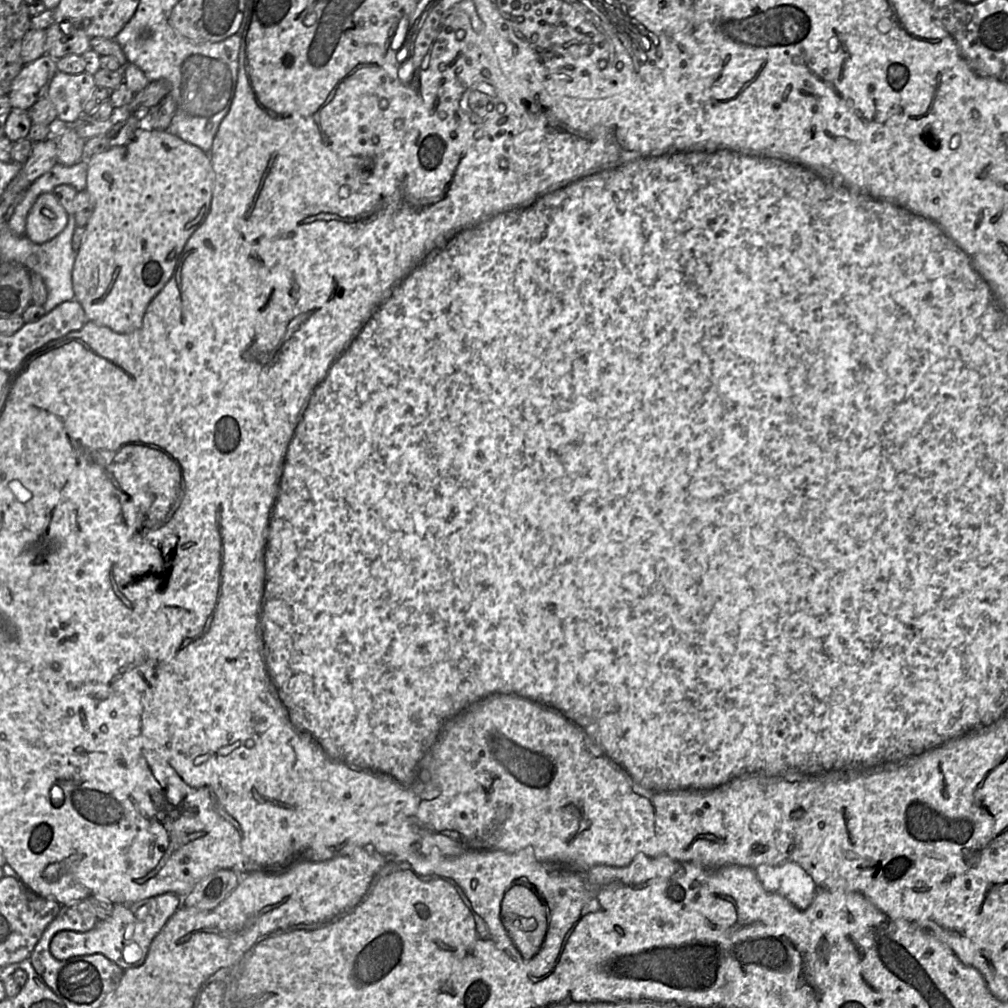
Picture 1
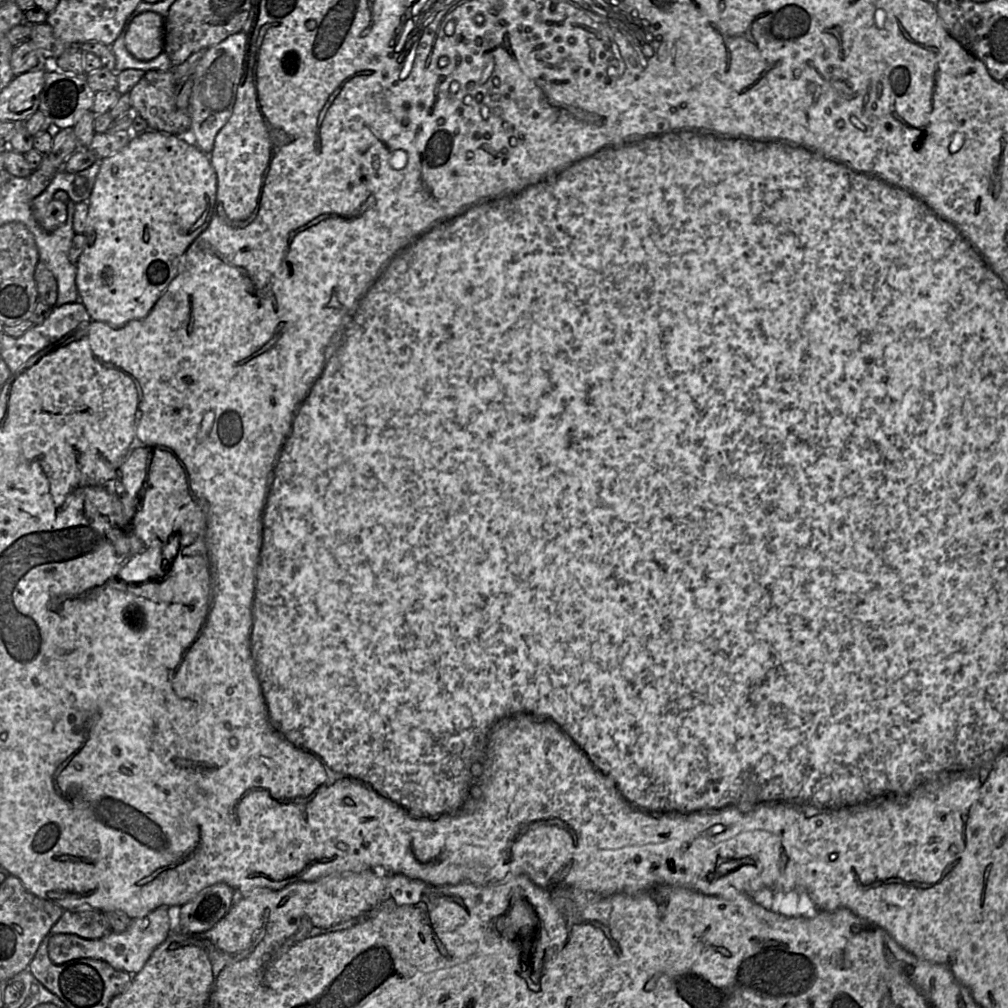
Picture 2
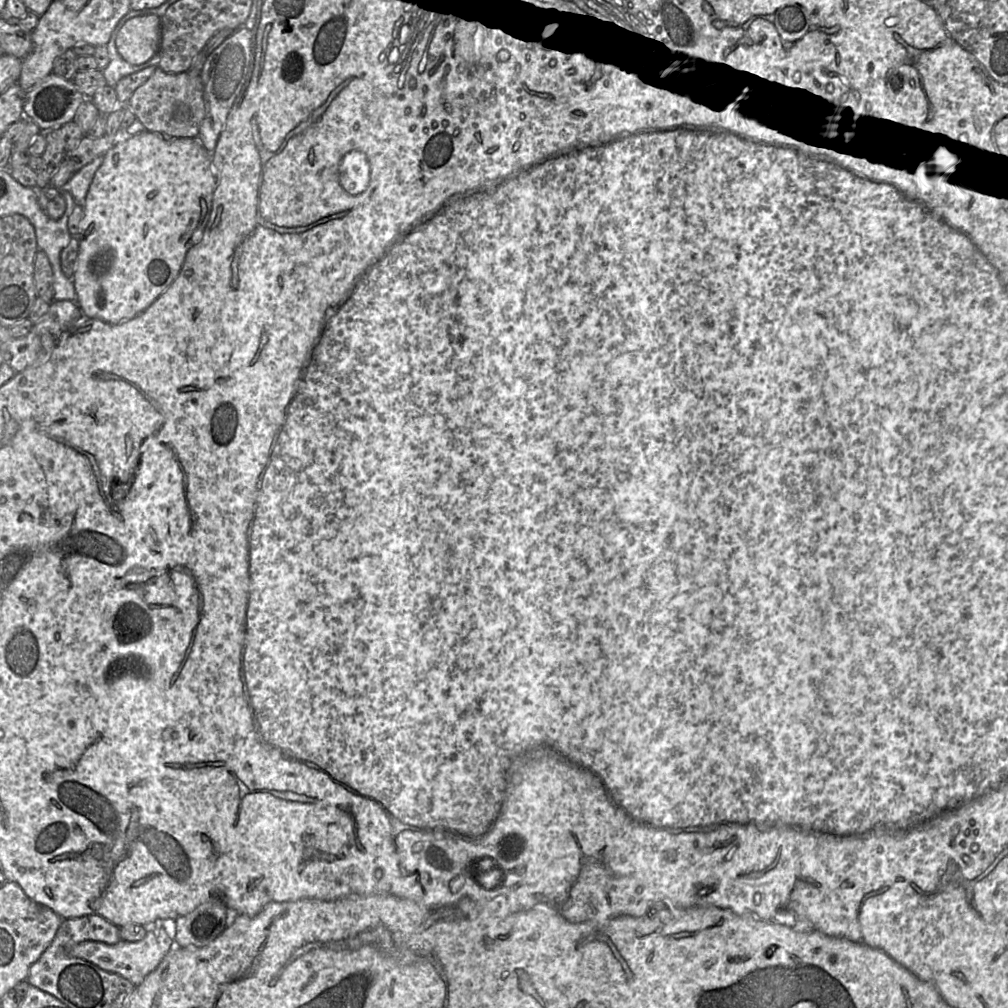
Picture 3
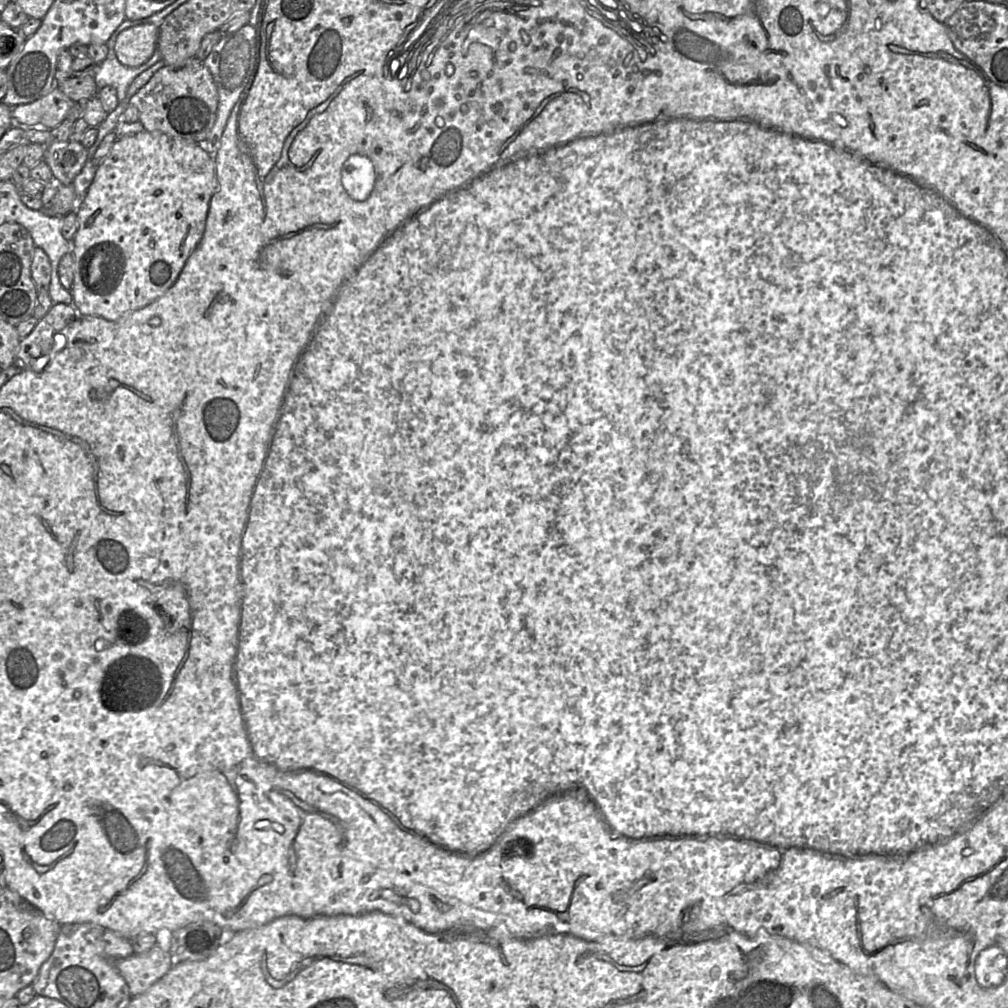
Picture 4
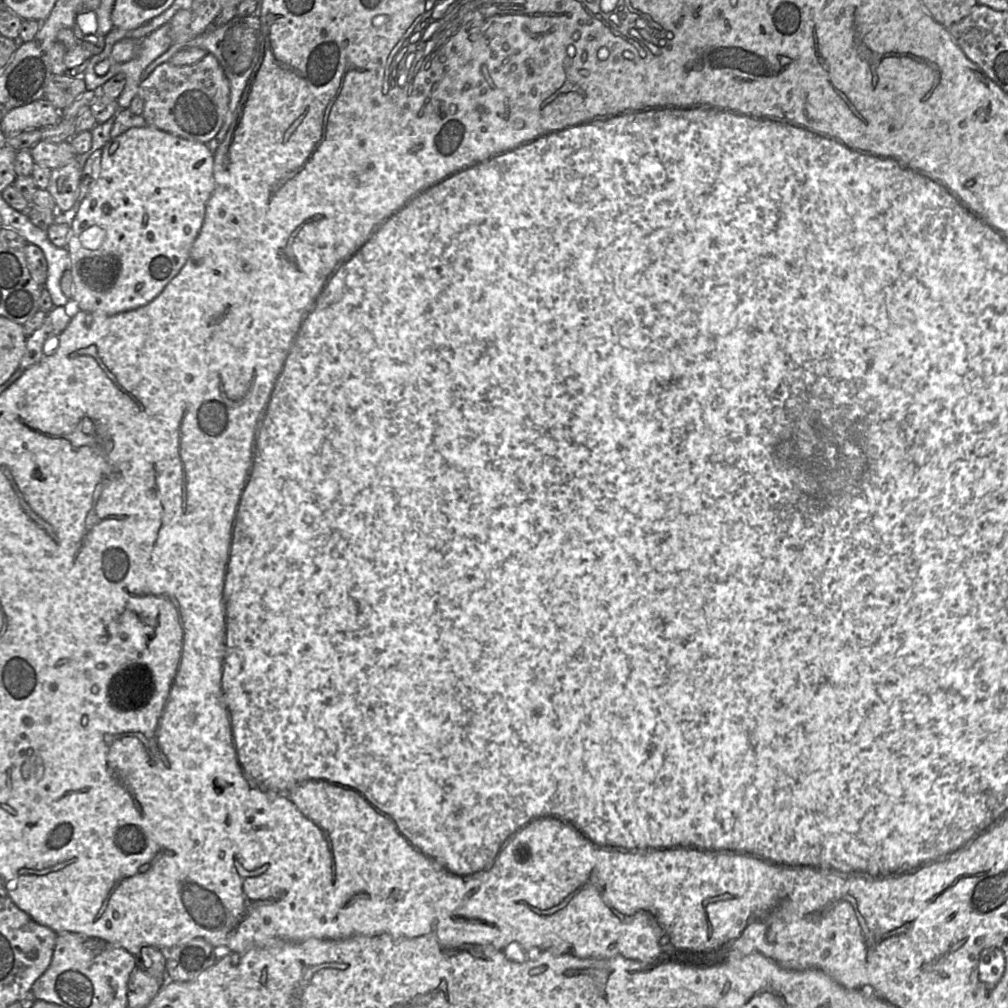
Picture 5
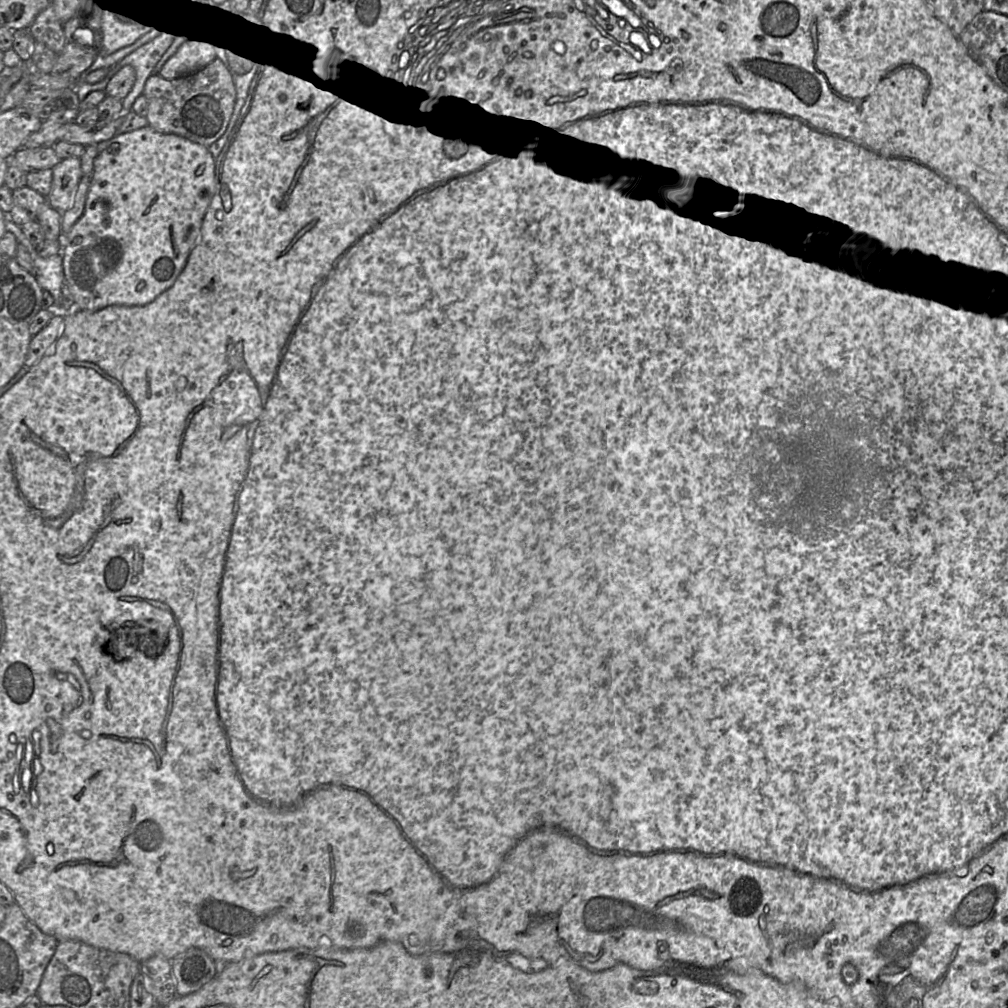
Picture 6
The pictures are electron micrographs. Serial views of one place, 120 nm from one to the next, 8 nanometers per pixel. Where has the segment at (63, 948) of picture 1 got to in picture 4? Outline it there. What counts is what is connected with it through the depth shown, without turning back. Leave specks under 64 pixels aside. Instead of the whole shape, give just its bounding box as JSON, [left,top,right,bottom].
[115,943,172,997]

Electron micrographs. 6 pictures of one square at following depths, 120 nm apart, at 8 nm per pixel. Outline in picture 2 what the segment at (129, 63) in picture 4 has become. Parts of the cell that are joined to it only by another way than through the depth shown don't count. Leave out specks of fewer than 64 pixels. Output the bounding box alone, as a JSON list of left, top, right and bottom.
[125,11,164,61]

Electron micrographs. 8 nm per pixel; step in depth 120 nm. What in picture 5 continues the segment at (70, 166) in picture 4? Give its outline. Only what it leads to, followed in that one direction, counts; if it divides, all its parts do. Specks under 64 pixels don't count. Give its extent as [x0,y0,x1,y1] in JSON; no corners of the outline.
[30,141,77,170]

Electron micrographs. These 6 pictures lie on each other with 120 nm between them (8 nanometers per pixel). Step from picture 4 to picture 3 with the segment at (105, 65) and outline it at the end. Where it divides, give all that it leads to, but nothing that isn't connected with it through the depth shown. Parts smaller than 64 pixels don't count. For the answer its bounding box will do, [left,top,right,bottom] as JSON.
[102,28,160,87]

